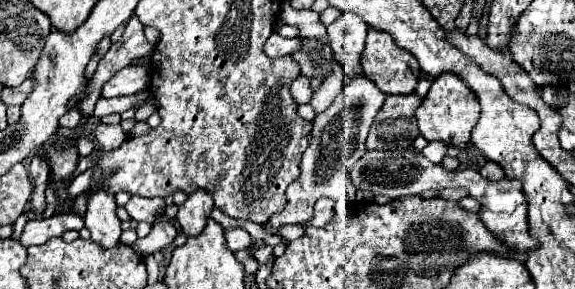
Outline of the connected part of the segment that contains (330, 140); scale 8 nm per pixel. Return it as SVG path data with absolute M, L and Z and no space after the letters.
M358 75L350 79L344 91L334 99L334 103L314 119L314 127L310 133L310 145L304 151L302 161L300 161L300 177L286 189L286 207L280 213L272 215L270 221L264 225L264 229L270 235L278 235L278 229L282 225L310 223L310 215L314 213L314 203L320 197L326 197L326 191L322 191L322 187L330 181L336 169L342 167L344 171L350 171L354 161L366 153L364 143L366 143L368 131L384 99L386 95L376 85L370 85L370 81L366 81L364 75Z

